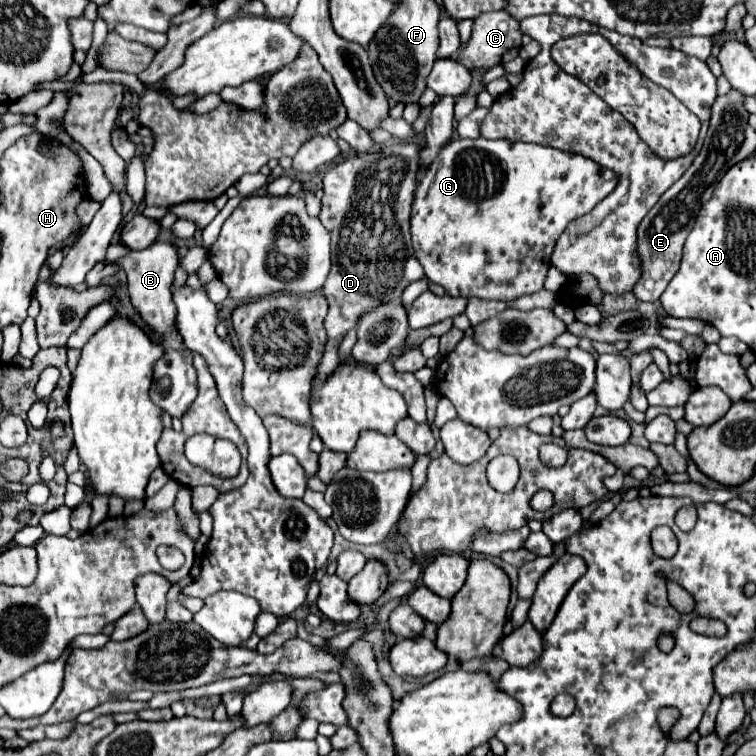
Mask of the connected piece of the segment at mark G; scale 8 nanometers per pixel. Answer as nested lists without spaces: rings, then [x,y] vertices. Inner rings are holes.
[[[483,137],[477,139],[451,139],[445,143],[445,147],[439,151],[439,155],[433,159],[433,163],[423,171],[423,177],[419,179],[419,185],[415,189],[415,199],[413,199],[413,211],[411,211],[411,241],[413,241],[413,251],[417,261],[425,269],[425,277],[431,283],[437,283],[445,289],[447,295],[451,297],[477,297],[477,299],[495,299],[495,301],[509,301],[517,299],[521,295],[535,293],[543,289],[543,281],[549,269],[549,257],[551,251],[559,239],[559,235],[565,231],[567,223],[589,213],[601,199],[605,199],[617,185],[617,175],[601,165],[597,165],[591,159],[585,159],[583,155],[575,153],[565,153],[557,151],[551,147],[543,145],[533,145],[533,143],[511,143],[511,141],[489,141]]]

